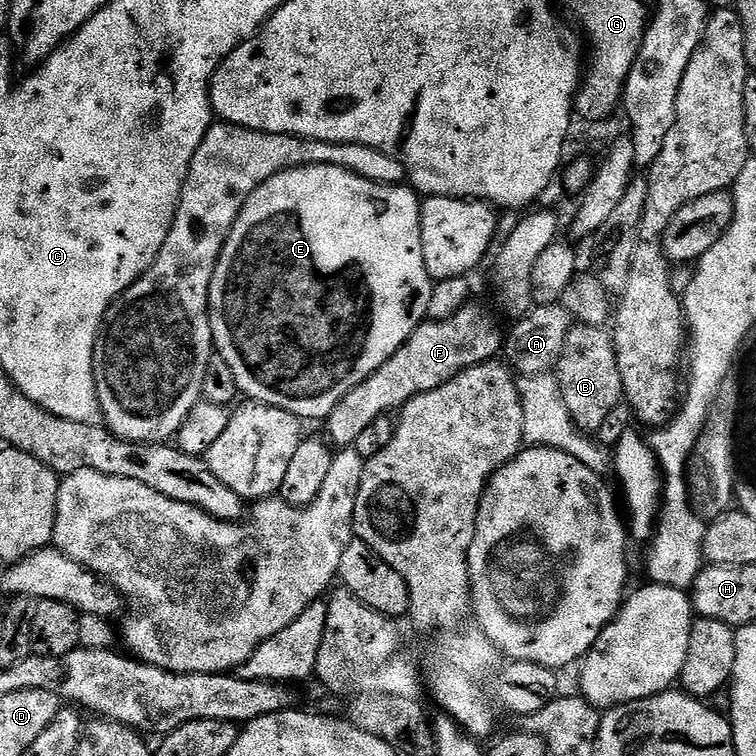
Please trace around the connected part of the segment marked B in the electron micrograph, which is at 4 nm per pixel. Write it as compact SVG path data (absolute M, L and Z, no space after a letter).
M573 323L572 329L566 334L566 346L562 346L562 358L558 358L554 375L560 387L562 402L566 402L566 410L570 410L574 426L578 426L578 430L585 434L595 434L602 422L606 422L610 410L614 410L614 406L624 400L616 347L607 327Z

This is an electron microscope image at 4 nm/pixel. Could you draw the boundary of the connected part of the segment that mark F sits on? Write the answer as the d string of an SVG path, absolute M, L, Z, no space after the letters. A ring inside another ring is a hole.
M470 302L458 314L445 320L425 319L414 334L370 378L350 390L326 417L327 439L336 446L355 445L358 434L374 422L374 418L387 416L408 404L418 394L438 390L450 378L462 374L479 364L495 361L501 355L506 339L505 329L496 321L497 313L476 302Z

